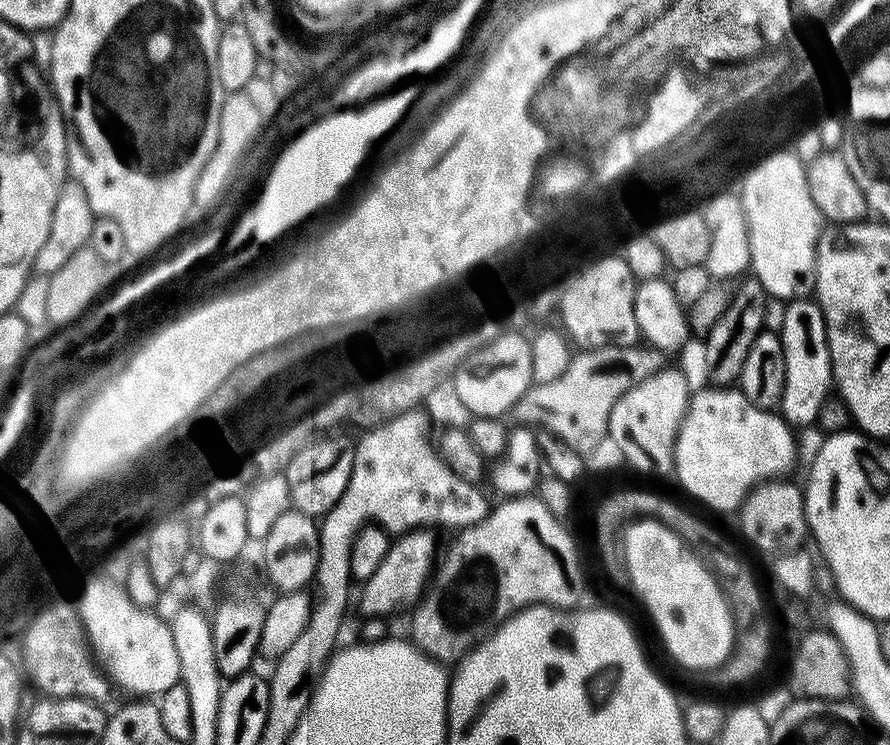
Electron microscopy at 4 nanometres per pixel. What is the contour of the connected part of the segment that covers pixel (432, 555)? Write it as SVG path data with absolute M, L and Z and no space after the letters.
M413 530L405 532L399 538L393 539L388 545L386 558L382 558L382 566L370 574L370 578L363 581L360 592L360 612L361 617L383 616L391 617L391 612L400 612L403 608L411 609L420 603L429 583L430 569L437 563L438 551L436 552L436 540L431 536L428 530Z

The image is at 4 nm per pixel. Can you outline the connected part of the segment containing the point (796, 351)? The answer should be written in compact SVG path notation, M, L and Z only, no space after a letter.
M812 298L791 301L783 313L784 324L778 335L784 351L784 393L780 396L778 408L789 425L815 425L834 384L826 322L819 304Z

